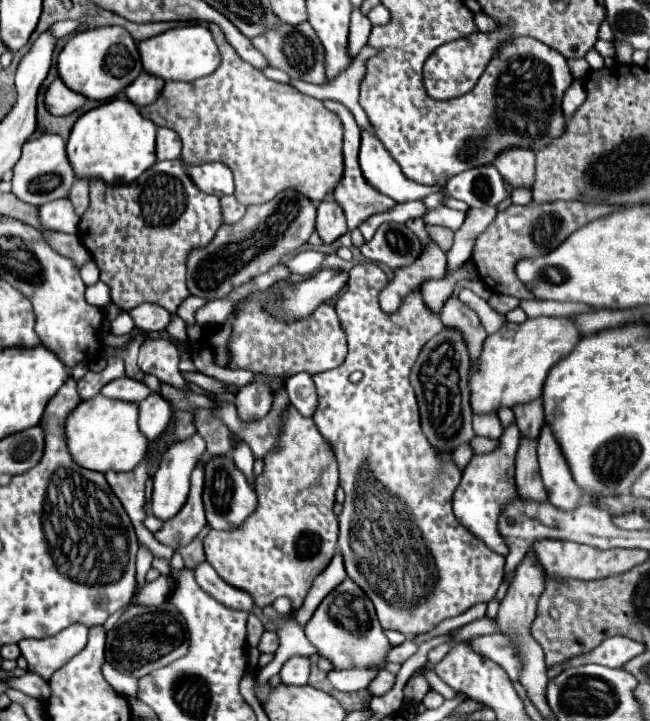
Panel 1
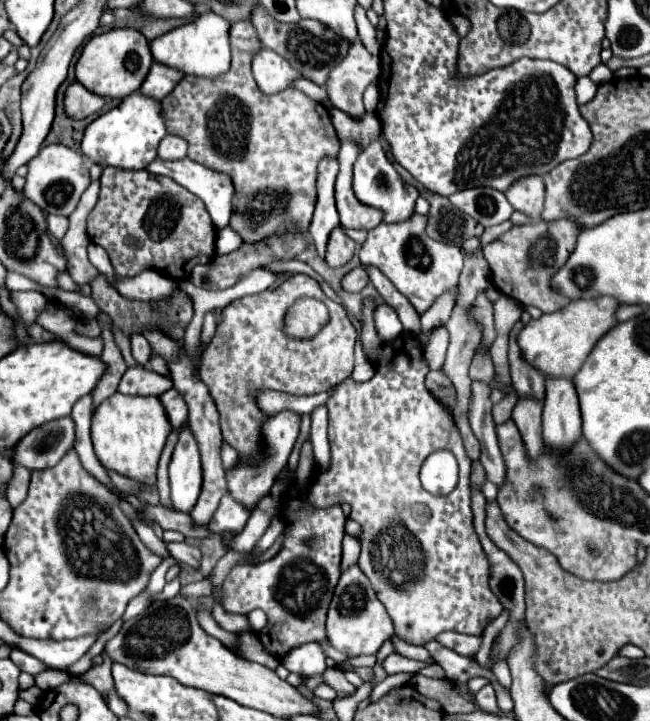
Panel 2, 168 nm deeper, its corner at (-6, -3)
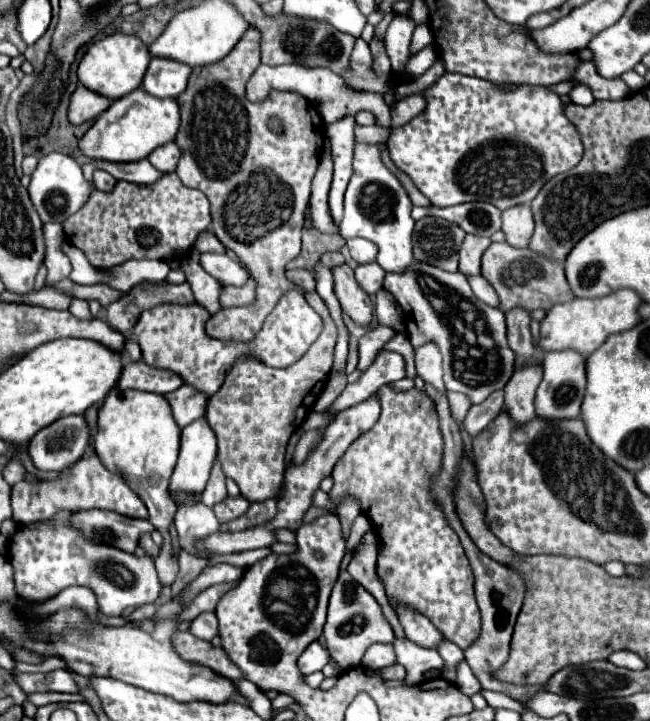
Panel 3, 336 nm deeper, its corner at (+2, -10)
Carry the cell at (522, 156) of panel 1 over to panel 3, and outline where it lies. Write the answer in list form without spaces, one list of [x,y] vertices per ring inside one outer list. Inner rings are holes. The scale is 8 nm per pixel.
[[[518,204],[516,208],[508,208],[502,212],[502,230],[506,234],[506,242],[516,248],[528,246],[528,240],[534,232],[534,216],[530,204]]]

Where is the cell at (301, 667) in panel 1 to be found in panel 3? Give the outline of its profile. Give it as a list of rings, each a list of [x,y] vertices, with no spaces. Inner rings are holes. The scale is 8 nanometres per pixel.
[[[312,642],[298,658],[298,668],[302,674],[312,674],[316,670],[322,670],[326,664],[328,664],[328,652],[318,642]]]

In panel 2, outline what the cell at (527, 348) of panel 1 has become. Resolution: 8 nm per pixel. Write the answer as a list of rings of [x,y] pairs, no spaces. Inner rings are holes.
[[[616,297],[570,301],[566,307],[554,313],[542,315],[540,319],[532,319],[518,335],[518,345],[526,361],[538,367],[546,377],[572,377],[582,367],[582,361],[588,357],[598,339],[604,337],[618,323],[618,305],[620,301]]]

